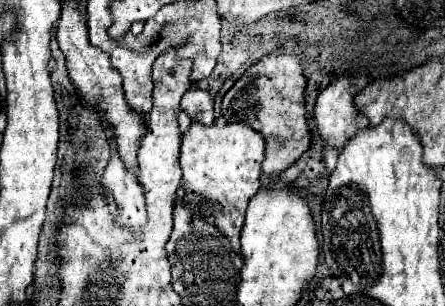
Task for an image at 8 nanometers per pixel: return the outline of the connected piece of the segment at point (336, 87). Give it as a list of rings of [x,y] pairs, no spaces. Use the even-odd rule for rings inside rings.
[[[367,75],[339,77],[339,79],[333,81],[325,91],[321,91],[321,95],[317,97],[315,115],[313,115],[315,127],[317,127],[317,131],[319,131],[321,141],[323,141],[327,147],[335,149],[337,153],[341,153],[341,149],[345,147],[345,143],[347,143],[351,137],[355,137],[355,133],[357,133],[359,129],[369,127],[367,117],[365,117],[365,115],[359,115],[359,111],[355,111],[355,103],[353,103],[355,95],[357,95],[361,89],[365,89],[367,83],[369,83]]]

